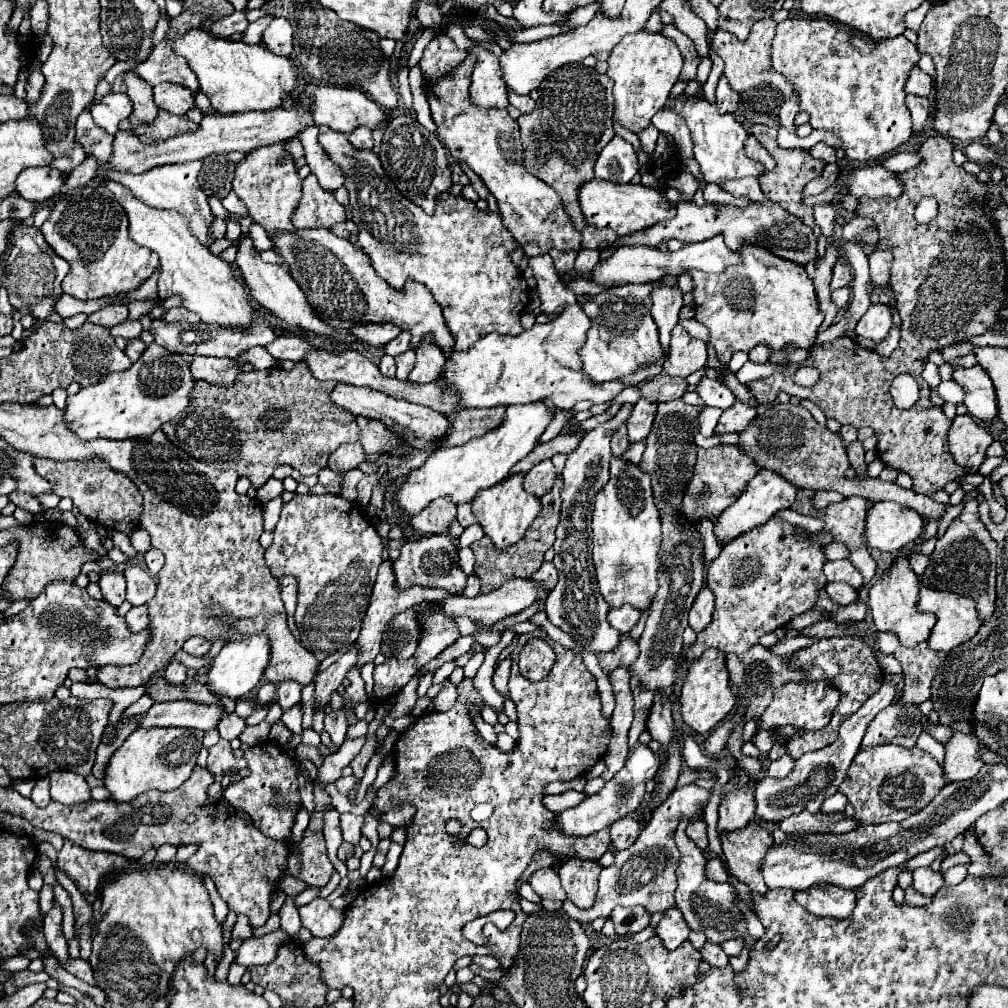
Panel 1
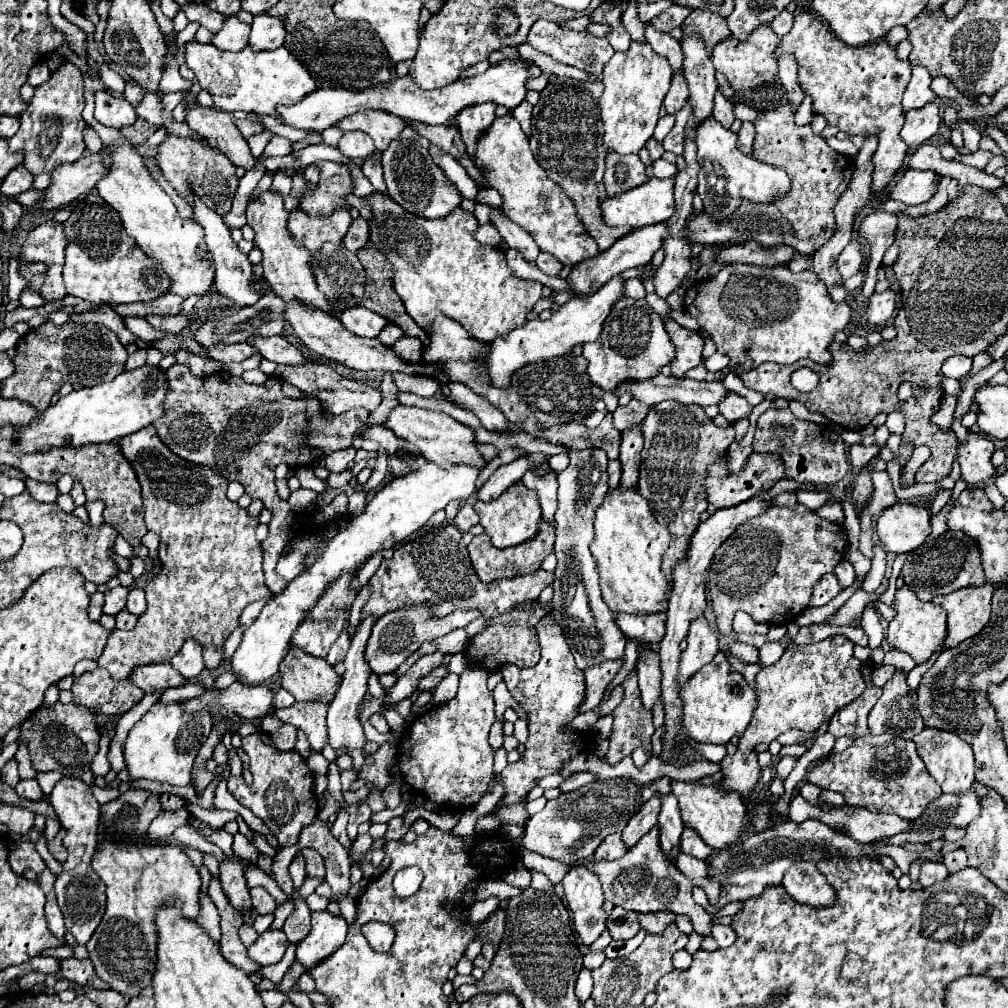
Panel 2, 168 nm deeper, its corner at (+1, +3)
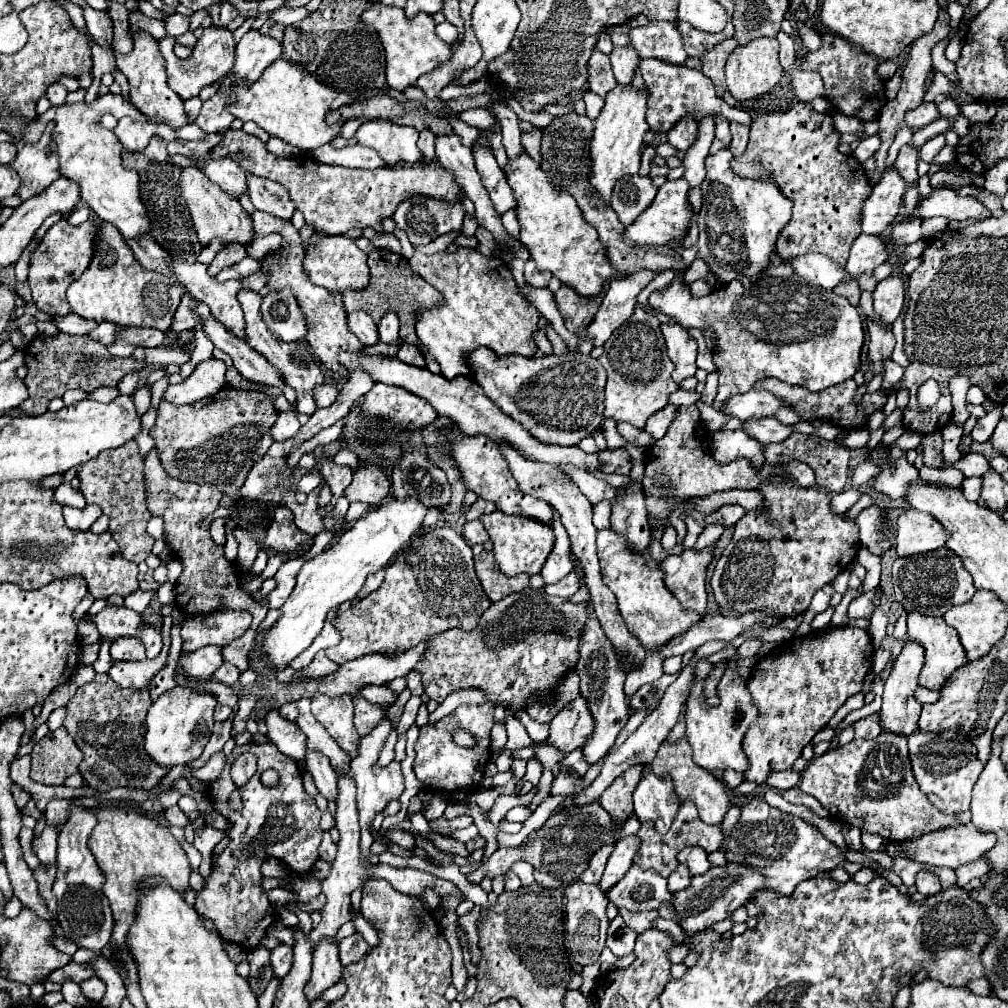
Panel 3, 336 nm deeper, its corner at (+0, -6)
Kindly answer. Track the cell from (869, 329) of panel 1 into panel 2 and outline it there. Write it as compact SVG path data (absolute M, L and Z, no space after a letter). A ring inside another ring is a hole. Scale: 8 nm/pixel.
M887 290L883 294L875 292L867 300L867 312L865 312L867 326L875 328L875 326L885 324L893 316L893 310L895 310L895 294L891 290Z

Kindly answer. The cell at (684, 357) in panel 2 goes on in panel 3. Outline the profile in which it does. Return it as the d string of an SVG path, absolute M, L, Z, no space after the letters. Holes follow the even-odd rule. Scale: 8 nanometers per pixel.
M662 323L660 331L666 341L666 351L670 361L676 365L672 379L680 383L686 377L692 377L696 373L696 341L690 337L686 329L682 329L678 323Z

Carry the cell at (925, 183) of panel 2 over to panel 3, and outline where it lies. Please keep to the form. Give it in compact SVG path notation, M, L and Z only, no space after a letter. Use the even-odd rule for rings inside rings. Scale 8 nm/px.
M932 189L932 197L920 201L918 217L946 217L952 221L976 219L984 221L992 213L984 207L982 201L974 197L962 197L952 189Z

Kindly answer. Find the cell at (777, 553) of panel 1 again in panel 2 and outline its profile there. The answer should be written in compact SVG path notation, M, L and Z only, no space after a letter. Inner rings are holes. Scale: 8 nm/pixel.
M797 504L795 508L771 506L765 514L743 522L727 538L709 566L707 588L719 632L729 636L737 610L747 612L755 622L779 626L793 622L807 606L817 580L833 572L847 548L843 526L821 520L815 512Z

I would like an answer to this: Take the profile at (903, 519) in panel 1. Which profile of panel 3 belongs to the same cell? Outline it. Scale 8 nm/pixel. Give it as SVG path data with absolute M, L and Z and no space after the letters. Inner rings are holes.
M908 509L898 517L896 531L896 555L908 557L926 551L934 551L946 545L946 529L932 517L916 509Z

